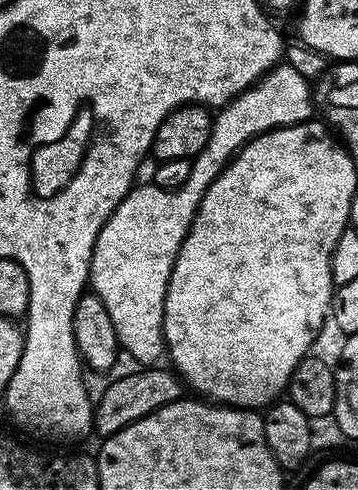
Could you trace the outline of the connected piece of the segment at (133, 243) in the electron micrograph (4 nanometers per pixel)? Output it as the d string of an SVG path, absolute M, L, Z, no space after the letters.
M279 64L271 68L267 74L262 75L257 82L252 83L244 92L240 92L231 102L227 102L213 115L210 124L210 139L208 144L192 160L192 172L188 176L184 188L179 190L165 190L153 184L135 185L120 200L120 204L108 216L104 228L100 228L100 236L94 245L92 260L90 261L89 289L104 304L108 316L112 319L112 328L116 328L118 345L126 350L138 361L142 368L150 368L163 361L166 354L166 337L162 334L164 328L164 300L168 292L168 280L172 276L172 268L180 248L190 231L192 220L198 211L200 200L204 192L220 176L220 172L230 159L248 145L256 136L281 126L297 126L305 124L315 117L314 91L311 79L305 78L296 72L295 68L287 64Z

